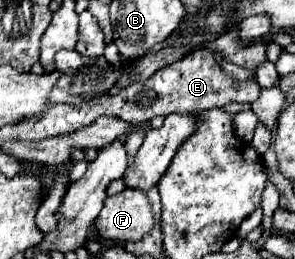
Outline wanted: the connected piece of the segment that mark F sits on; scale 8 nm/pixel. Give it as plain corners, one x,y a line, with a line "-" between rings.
125,189
105,199
105,205
95,219
95,229
101,237
129,243
141,241
155,227
149,197
139,189

